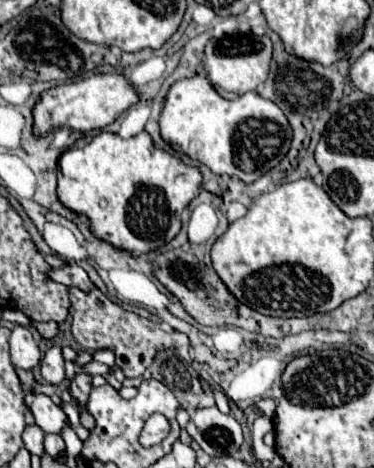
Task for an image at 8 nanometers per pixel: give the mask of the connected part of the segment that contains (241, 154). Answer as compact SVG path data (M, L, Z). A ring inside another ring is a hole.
M193 75L171 85L161 109L161 137L179 153L201 161L217 175L237 175L241 181L257 181L287 155L291 127L283 111L257 93L245 93L233 101L223 99L205 75Z

